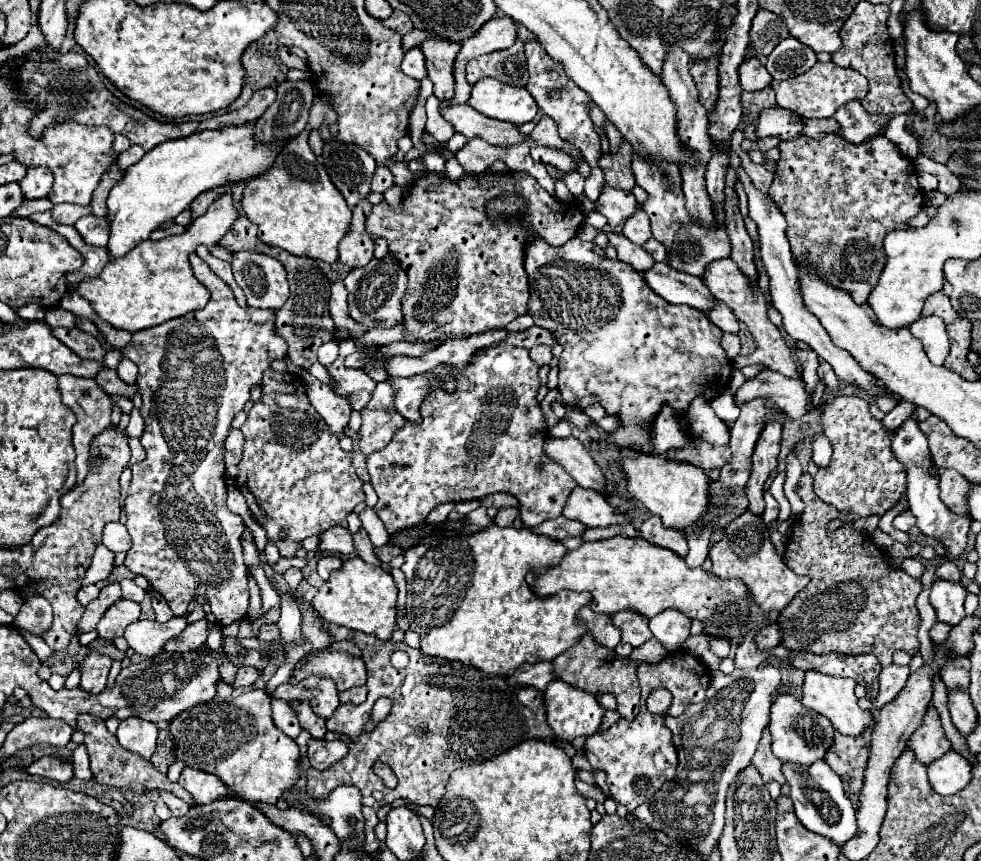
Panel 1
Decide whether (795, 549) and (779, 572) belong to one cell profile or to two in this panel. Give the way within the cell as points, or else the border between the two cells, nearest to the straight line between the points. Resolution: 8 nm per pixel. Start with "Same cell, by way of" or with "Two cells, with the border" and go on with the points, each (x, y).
Two cells, with the border (782, 612), (794, 599), (794, 596), (797, 596), (810, 583), (810, 579), (807, 576), (792, 572), (792, 569), (784, 562), (783, 556)

